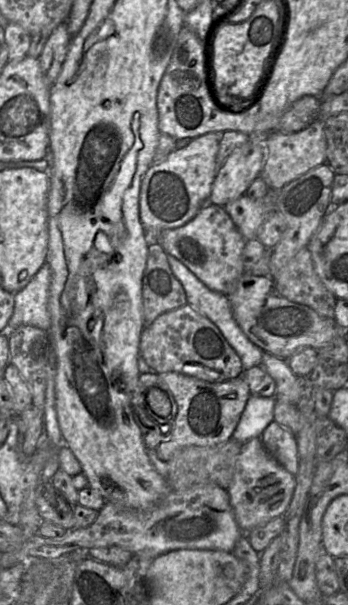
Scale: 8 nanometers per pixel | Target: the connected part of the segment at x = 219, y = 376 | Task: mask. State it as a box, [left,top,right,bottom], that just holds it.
[140,304,244,382]

